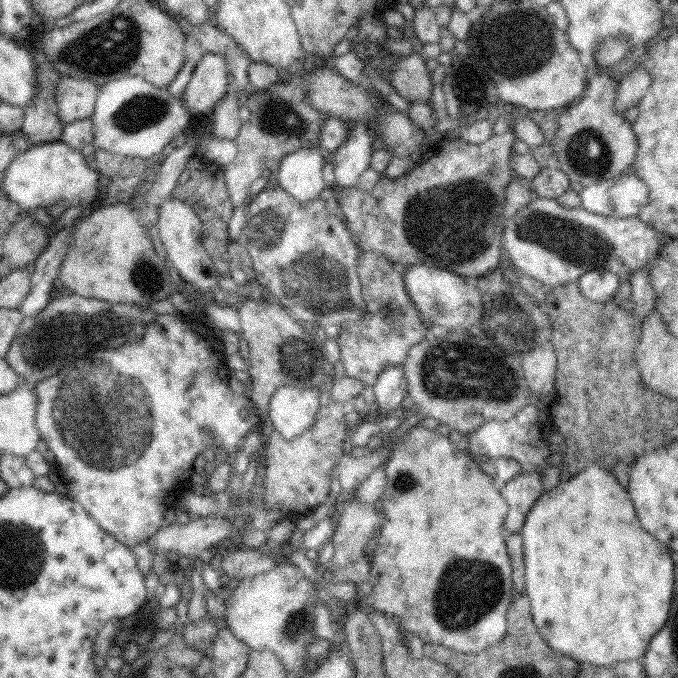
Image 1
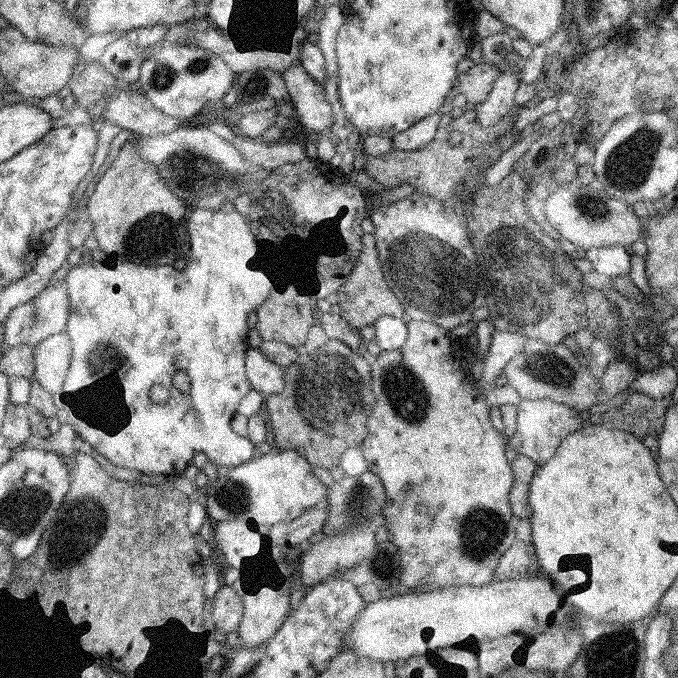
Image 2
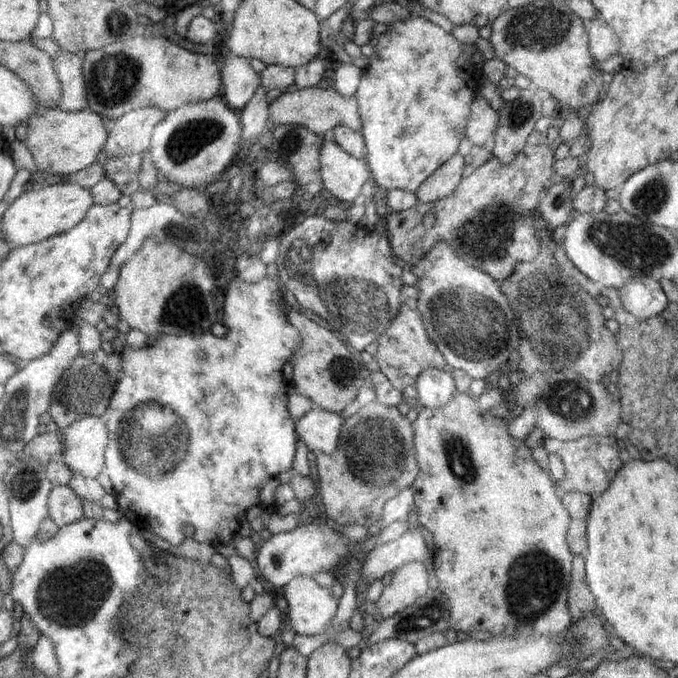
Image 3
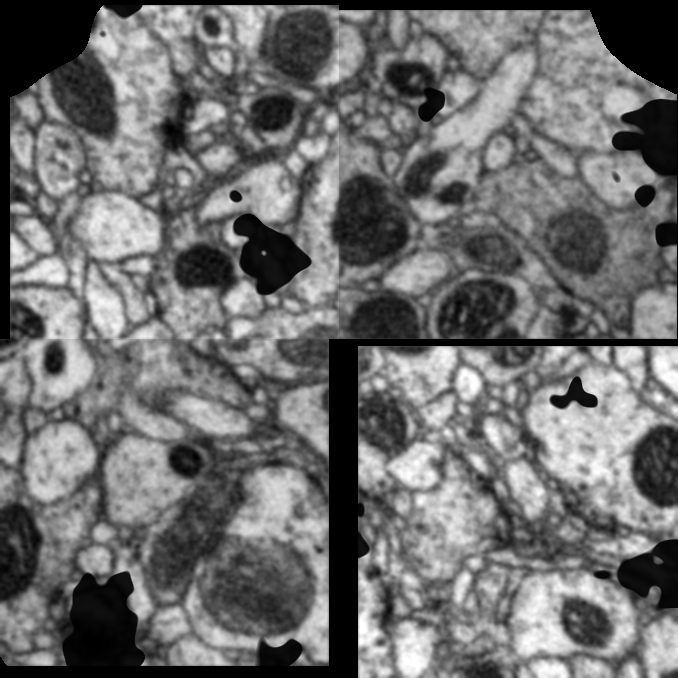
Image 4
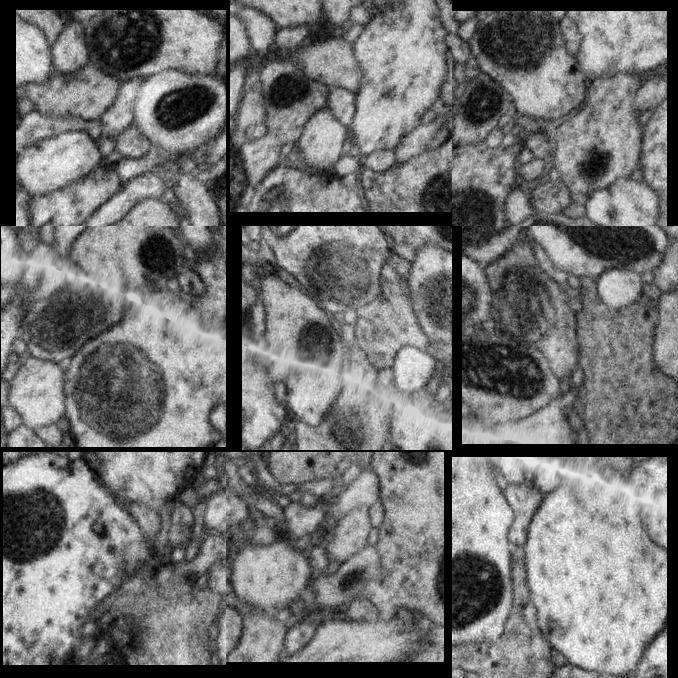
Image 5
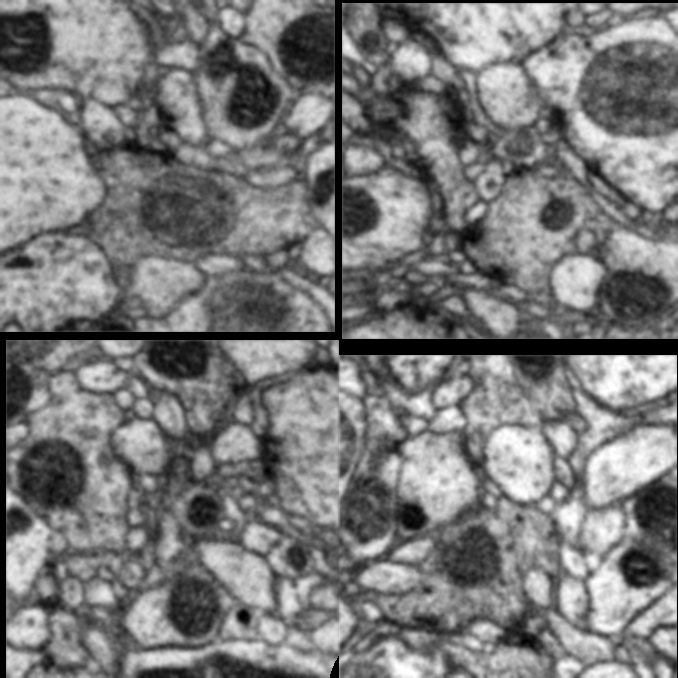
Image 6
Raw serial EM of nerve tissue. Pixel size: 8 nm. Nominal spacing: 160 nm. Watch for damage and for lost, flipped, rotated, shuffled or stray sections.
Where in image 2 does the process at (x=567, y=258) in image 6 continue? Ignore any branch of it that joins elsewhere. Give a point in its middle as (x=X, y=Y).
(x=267, y=376)

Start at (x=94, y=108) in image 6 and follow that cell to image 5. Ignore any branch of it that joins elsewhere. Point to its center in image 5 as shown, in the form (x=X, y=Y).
(x=524, y=501)

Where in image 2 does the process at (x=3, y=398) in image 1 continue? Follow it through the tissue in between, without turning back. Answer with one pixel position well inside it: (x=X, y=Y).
(x=53, y=357)

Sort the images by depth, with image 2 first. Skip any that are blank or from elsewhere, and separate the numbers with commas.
2, 3, 5, 1, 4, 6

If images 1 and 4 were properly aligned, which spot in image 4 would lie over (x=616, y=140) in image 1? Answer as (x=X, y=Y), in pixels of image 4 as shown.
(x=419, y=43)

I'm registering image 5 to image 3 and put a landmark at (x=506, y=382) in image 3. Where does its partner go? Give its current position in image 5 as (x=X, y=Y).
(x=476, y=358)

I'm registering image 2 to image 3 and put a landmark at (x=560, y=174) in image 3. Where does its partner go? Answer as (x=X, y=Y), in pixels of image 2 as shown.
(x=533, y=135)

